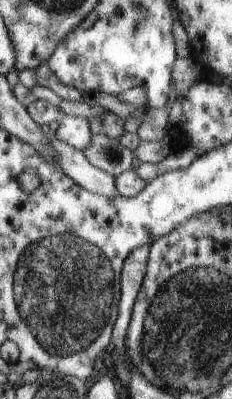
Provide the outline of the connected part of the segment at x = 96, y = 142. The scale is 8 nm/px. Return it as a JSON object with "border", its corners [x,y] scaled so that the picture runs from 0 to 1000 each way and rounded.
{"border":[[[440,326],[392,338],[353,383],[384,411],[491,446],[517,431],[565,424],[565,398],[578,393],[556,373],[517,363],[504,348],[470,346]]]}

